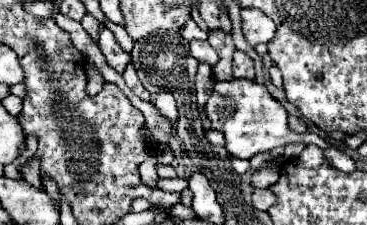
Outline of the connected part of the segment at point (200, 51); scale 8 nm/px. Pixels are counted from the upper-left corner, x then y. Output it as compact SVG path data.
M191 40L191 54L199 60L199 62L207 62L207 64L215 64L219 60L215 48L207 42L207 40Z

